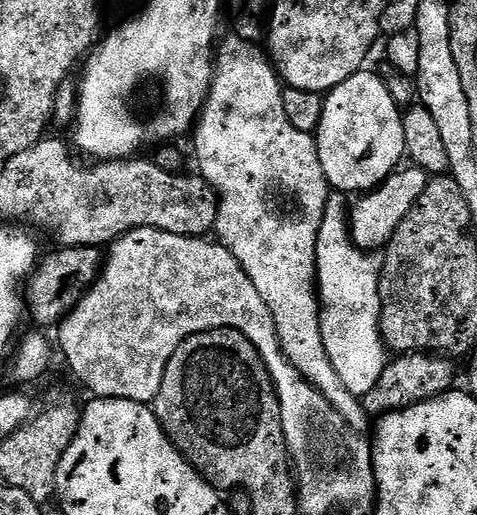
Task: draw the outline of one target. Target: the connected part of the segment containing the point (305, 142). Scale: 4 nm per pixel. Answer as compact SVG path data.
M238 37L225 39L218 44L211 92L207 94L207 103L193 131L195 155L199 158L198 174L219 195L214 234L218 242L229 249L229 253L233 253L241 269L245 269L257 293L261 293L261 301L269 305L281 349L288 361L322 393L325 401L329 401L337 413L341 413L341 417L345 417L354 431L363 431L366 423L369 423L369 416L365 413L360 396L349 393L349 389L341 385L341 377L337 377L337 369L333 369L333 361L329 361L325 353L325 341L321 341L315 258L317 235L321 233L321 223L327 209L329 184L318 160L316 136L293 129L289 117L285 117L284 84L279 72L265 61L264 48L262 51L258 42Z

